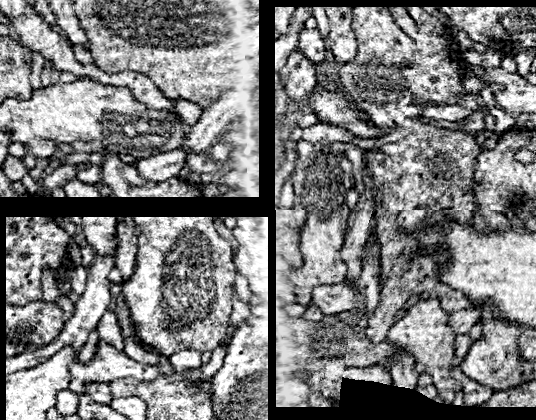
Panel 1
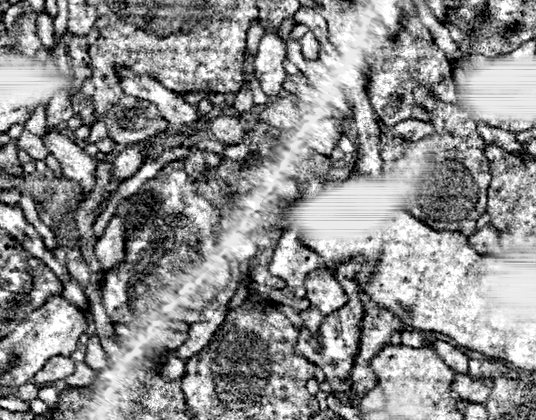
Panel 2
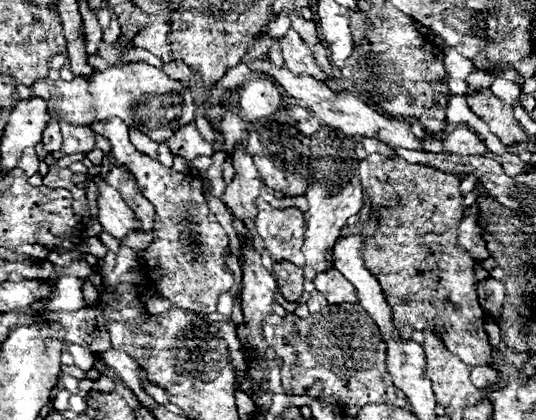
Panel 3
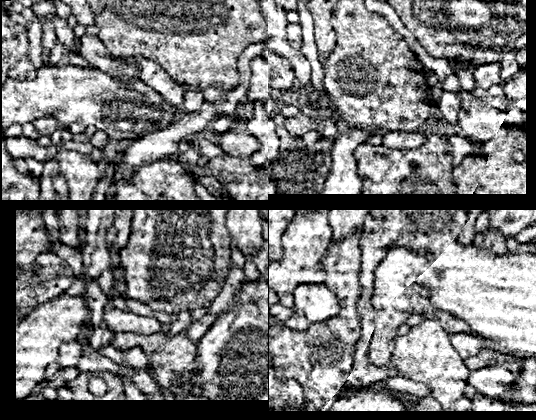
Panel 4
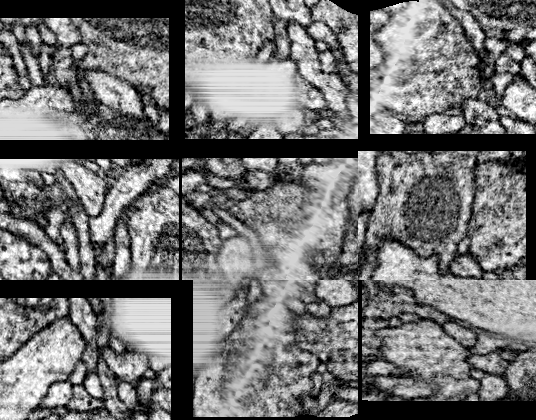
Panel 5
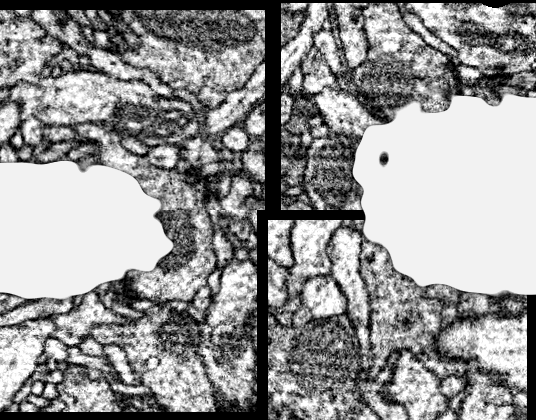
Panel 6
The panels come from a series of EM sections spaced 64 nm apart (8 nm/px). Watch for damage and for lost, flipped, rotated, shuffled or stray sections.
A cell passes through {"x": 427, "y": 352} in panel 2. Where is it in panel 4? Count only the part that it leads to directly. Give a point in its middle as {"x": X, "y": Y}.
{"x": 425, "y": 355}

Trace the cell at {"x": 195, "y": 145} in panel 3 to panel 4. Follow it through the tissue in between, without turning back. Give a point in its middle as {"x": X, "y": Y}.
{"x": 209, "y": 149}

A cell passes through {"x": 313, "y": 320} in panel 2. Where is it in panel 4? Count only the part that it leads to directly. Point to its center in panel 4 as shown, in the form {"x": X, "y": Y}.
{"x": 298, "y": 322}

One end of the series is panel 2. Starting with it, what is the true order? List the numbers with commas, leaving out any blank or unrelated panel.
2, 5, 4, 1, 6, 3

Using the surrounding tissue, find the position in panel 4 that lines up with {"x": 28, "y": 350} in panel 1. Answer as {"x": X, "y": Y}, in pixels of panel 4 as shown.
{"x": 33, "y": 303}

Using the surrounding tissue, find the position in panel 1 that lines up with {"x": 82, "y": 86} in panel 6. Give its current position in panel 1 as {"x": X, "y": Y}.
{"x": 73, "y": 101}

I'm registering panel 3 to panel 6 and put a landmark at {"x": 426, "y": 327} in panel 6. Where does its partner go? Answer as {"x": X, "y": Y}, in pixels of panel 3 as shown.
{"x": 445, "y": 311}

